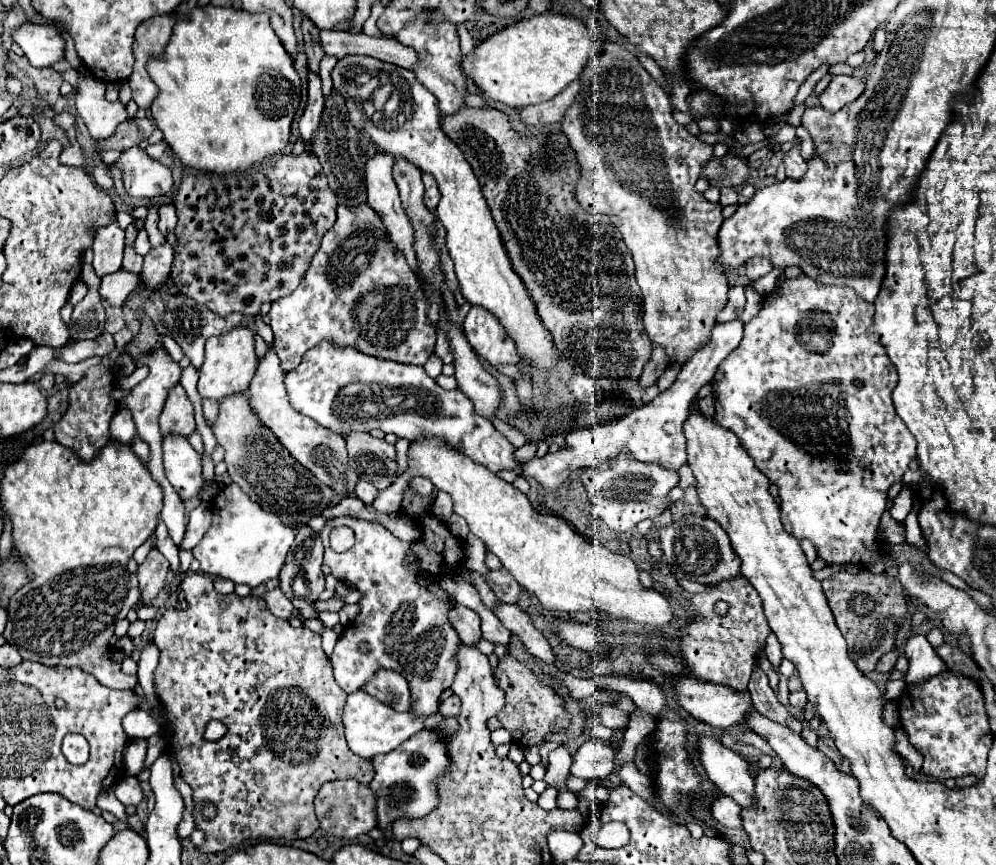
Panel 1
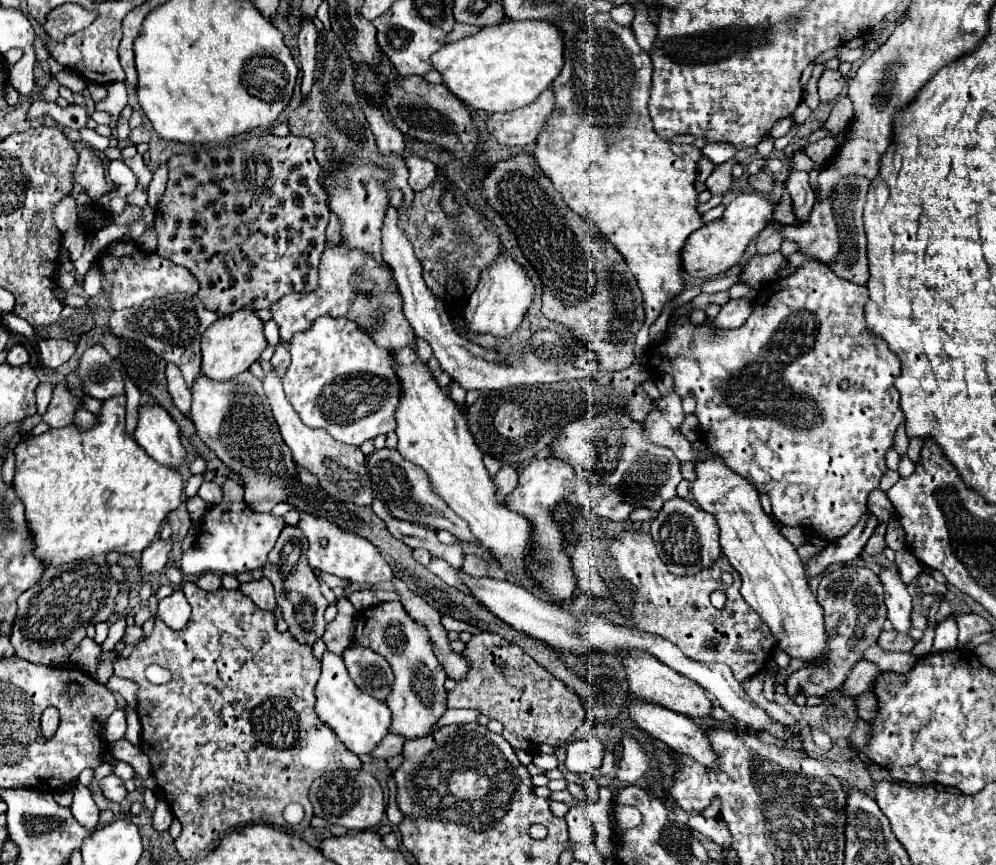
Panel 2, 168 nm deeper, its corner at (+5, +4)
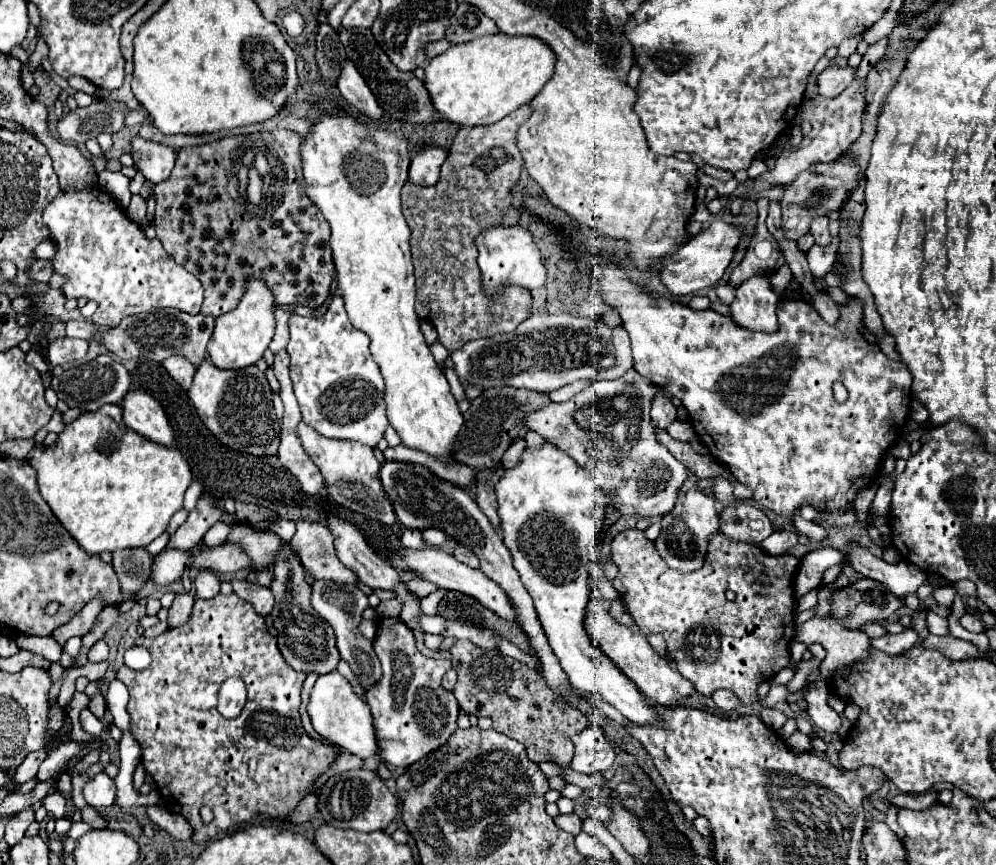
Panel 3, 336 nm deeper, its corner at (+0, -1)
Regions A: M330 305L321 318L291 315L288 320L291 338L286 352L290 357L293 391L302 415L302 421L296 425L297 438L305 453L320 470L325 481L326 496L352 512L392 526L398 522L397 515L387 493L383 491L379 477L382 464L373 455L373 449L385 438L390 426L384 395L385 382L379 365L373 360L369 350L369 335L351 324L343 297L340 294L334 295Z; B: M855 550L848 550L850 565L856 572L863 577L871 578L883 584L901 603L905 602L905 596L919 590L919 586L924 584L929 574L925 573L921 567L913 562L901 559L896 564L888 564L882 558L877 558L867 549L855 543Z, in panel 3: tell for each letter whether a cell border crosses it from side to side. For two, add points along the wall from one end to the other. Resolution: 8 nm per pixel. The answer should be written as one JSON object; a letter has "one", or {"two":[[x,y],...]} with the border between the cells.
{"A":{"two":[[301,421],[304,421],[327,437],[359,441],[372,449]]},"B":"one"}

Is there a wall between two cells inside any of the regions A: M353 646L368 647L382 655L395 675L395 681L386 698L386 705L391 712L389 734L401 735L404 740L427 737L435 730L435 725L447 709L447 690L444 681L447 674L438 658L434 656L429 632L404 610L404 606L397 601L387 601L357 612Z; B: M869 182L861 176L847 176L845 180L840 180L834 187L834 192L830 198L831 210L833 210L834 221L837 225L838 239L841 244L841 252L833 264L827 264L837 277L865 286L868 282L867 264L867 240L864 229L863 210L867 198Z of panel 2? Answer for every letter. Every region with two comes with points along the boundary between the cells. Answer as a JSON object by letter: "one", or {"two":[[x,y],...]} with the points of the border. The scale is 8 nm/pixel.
{"A":"one","B":"one"}

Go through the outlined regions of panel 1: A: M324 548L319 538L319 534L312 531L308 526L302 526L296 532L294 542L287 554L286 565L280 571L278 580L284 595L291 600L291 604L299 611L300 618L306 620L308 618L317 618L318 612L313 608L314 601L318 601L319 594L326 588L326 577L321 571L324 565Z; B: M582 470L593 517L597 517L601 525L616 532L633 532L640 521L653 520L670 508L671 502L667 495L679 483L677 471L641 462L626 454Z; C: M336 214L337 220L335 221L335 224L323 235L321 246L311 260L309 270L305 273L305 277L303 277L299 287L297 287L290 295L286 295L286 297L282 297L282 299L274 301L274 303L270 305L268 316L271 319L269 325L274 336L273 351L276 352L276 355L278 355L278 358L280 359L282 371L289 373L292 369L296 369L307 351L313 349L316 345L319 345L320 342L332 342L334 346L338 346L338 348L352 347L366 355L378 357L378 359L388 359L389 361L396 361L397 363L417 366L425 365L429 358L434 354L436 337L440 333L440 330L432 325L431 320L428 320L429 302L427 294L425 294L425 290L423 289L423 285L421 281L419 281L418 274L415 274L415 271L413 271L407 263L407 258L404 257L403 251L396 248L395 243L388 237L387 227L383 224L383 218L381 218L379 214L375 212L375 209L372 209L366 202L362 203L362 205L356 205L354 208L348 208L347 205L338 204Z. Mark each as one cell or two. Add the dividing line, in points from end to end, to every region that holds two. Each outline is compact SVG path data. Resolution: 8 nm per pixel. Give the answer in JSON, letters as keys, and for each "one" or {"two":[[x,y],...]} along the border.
{"A":"one","B":"one","C":"one"}

